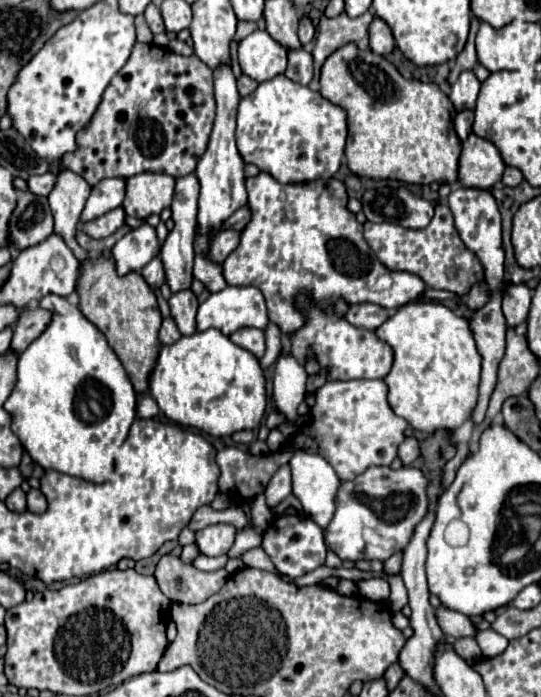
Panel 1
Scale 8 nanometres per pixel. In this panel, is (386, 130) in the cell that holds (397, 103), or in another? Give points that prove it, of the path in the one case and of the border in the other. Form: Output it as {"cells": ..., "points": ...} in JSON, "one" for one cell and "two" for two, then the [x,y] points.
{"cells":"one","points":[[395,118]]}

